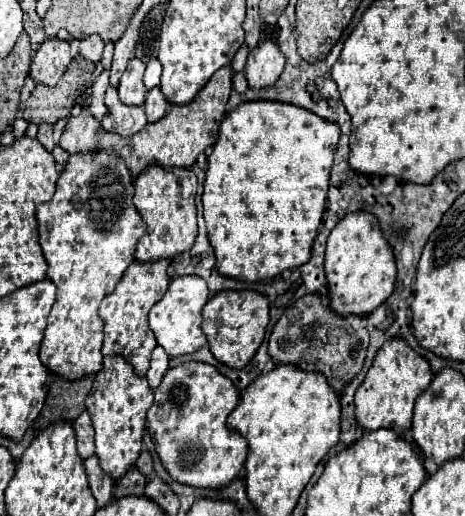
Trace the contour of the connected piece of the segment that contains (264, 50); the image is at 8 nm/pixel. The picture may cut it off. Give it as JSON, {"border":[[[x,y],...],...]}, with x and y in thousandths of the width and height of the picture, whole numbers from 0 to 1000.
{"border":[[[568,78],[538,97],[529,120],[529,155],[538,171],[585,167],[611,136],[611,105],[589,78]]]}

